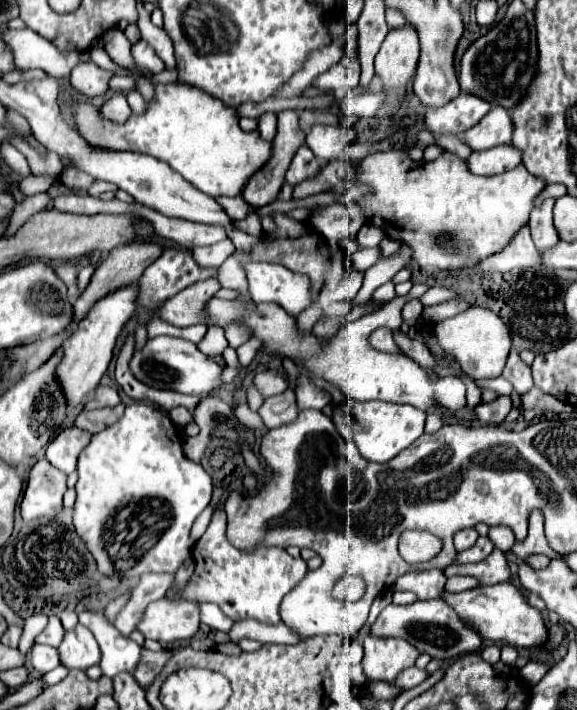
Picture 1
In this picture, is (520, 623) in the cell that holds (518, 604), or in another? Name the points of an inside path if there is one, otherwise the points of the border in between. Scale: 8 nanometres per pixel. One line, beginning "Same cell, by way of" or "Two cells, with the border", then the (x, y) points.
Same cell, by way of (512, 616)

